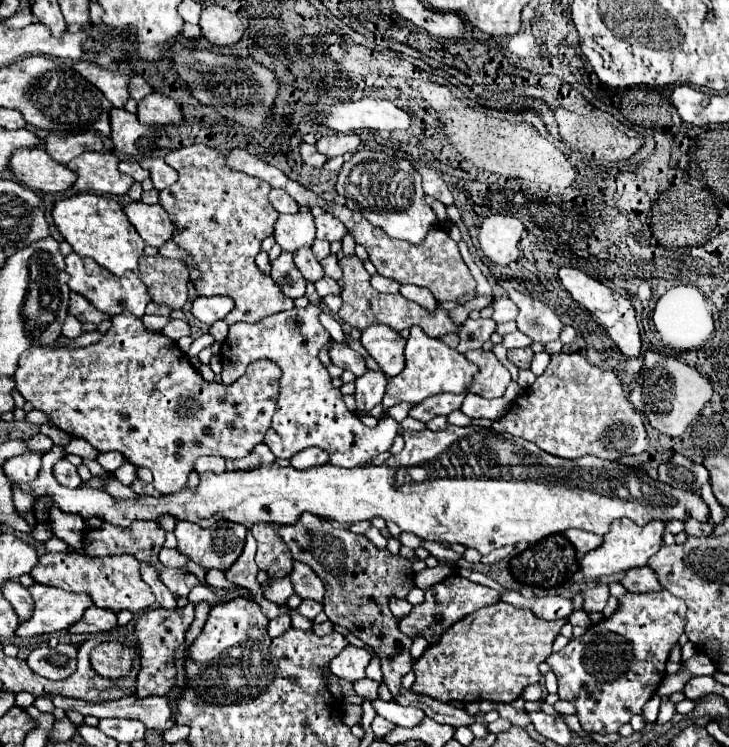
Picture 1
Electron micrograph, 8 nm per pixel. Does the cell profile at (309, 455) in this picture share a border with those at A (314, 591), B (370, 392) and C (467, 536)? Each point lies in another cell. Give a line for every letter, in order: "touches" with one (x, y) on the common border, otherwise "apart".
A: apart
B: apart
C: touches (309, 467)

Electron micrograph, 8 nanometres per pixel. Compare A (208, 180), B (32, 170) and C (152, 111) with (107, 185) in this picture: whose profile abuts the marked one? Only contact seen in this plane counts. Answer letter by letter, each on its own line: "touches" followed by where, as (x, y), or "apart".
A: apart
B: touches (75, 172)
C: apart

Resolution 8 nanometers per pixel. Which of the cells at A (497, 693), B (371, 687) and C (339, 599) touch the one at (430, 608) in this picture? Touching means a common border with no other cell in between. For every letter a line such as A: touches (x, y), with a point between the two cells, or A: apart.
A: touches (463, 618)
B: apart
C: touches (402, 632)

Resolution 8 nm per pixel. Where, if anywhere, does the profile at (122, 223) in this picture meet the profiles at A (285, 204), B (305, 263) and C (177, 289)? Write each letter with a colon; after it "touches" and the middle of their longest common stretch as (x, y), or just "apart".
A: apart
B: apart
C: touches (137, 262)

